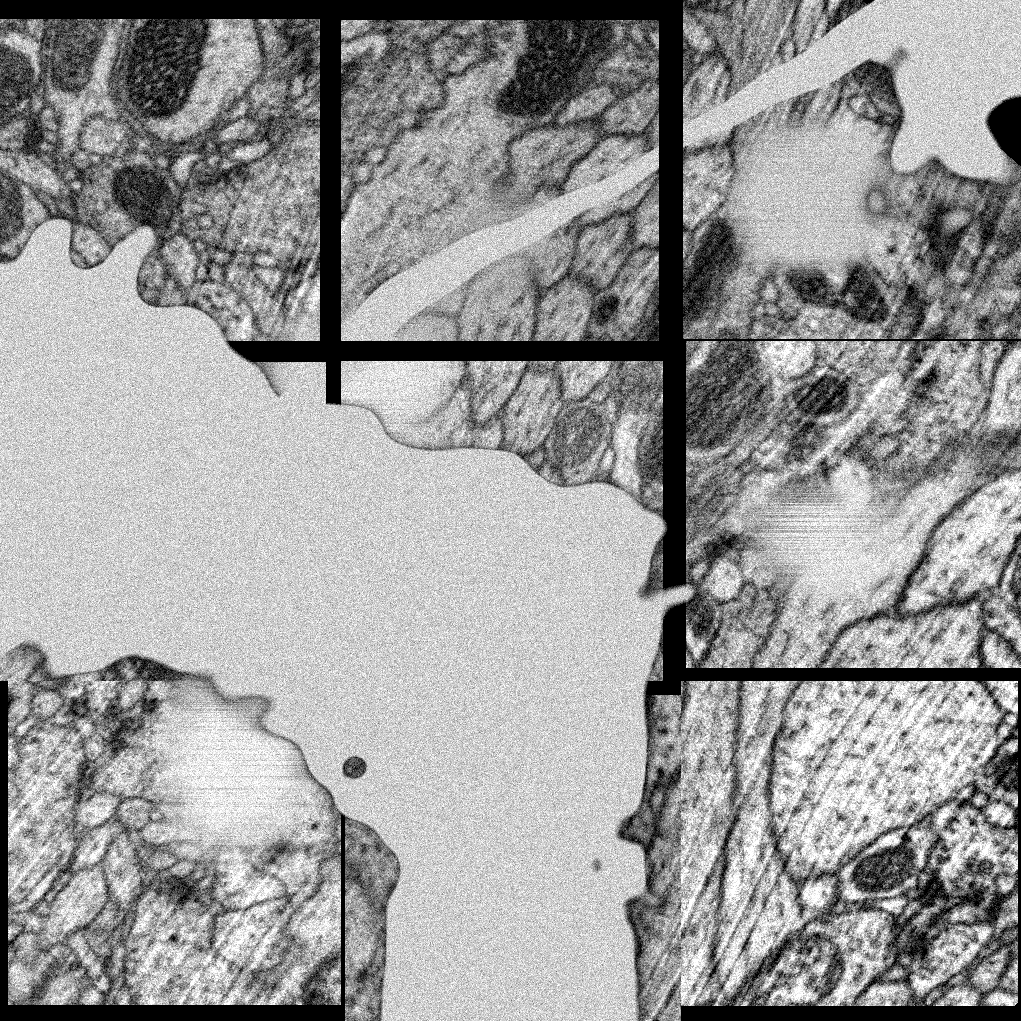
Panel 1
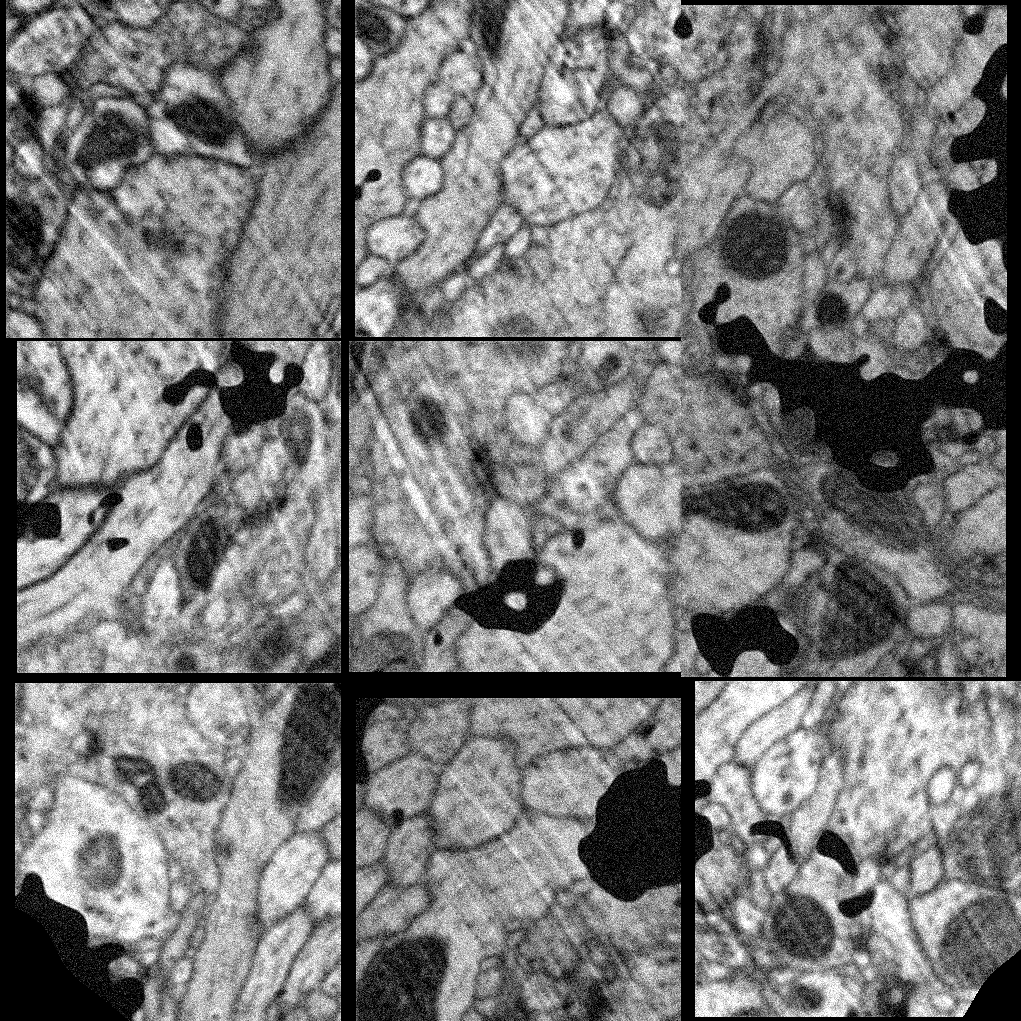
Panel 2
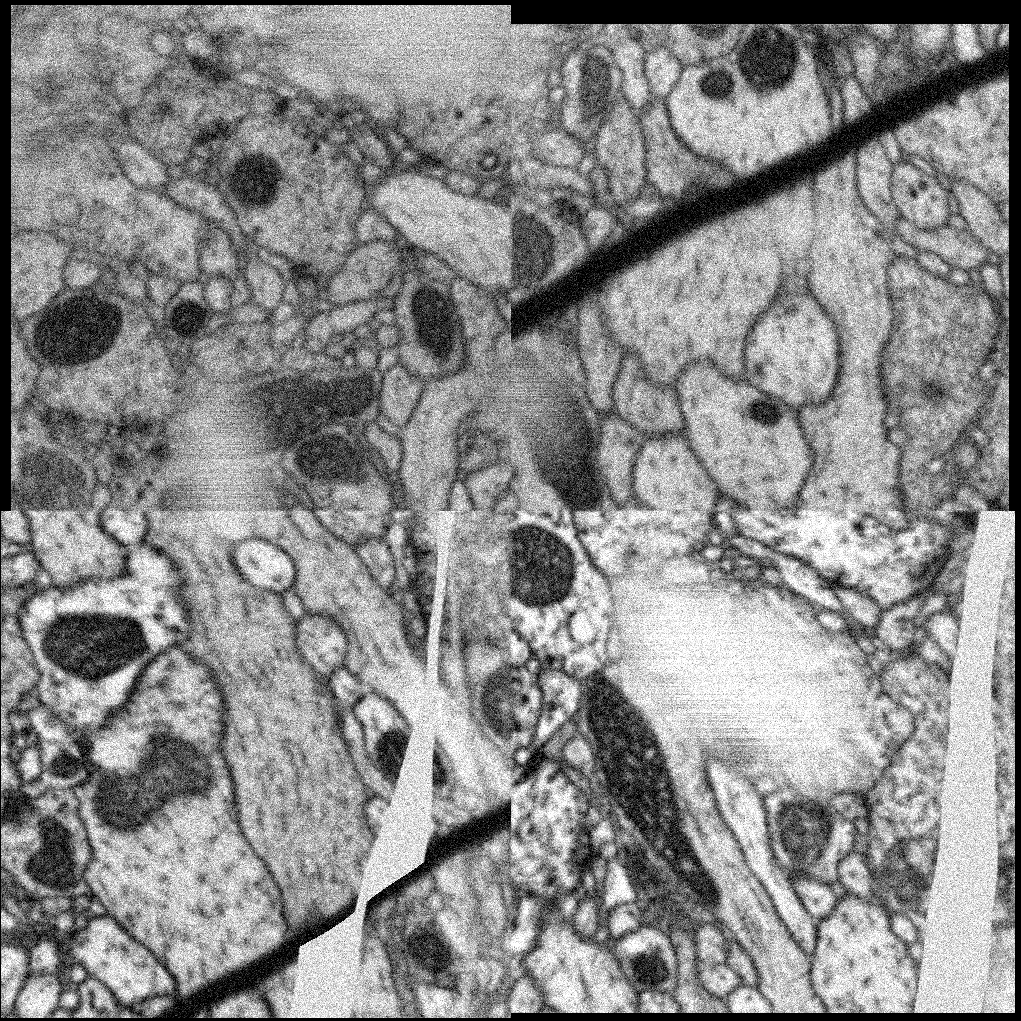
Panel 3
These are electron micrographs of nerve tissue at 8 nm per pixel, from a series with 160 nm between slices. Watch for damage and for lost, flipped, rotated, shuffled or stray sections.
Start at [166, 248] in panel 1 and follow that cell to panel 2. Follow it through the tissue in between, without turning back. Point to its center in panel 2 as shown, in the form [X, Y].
[784, 868]

